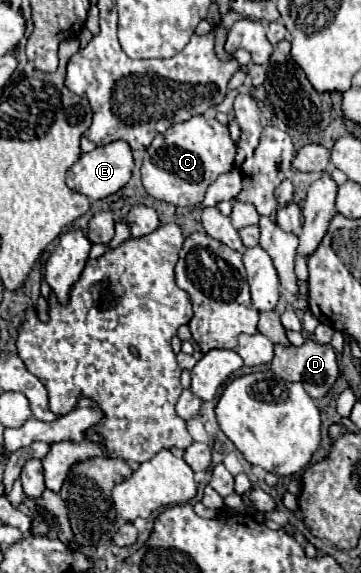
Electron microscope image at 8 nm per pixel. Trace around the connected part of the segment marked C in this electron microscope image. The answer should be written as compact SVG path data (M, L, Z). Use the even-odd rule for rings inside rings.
M202 114L188 122L174 124L166 134L152 140L142 164L142 184L150 196L174 206L196 206L204 200L206 188L234 166L236 144L228 134L228 126L216 118Z

